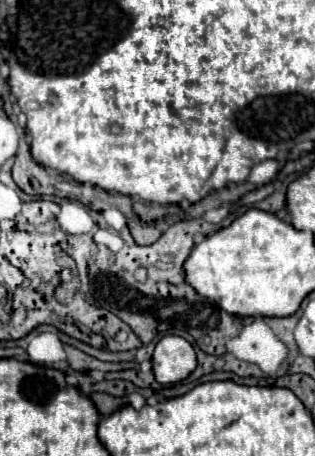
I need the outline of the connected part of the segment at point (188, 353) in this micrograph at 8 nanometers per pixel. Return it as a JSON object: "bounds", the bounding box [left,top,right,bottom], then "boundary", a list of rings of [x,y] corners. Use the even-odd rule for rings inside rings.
{"bounds":[152,335,196,385],"boundary":[[[176,335],[162,337],[152,355],[152,369],[162,385],[186,379],[196,369],[194,347]]]}

